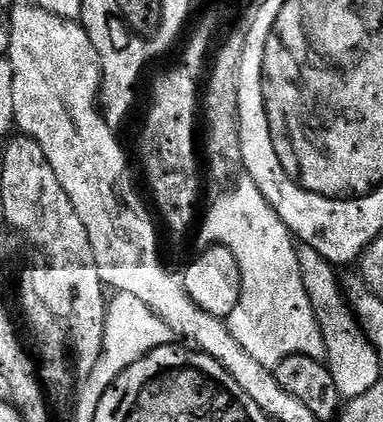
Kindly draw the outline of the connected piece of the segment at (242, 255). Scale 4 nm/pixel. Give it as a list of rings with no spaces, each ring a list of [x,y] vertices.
[[[245,176],[239,177],[227,190],[230,191],[220,195],[211,204],[210,211],[202,222],[202,231],[199,232],[198,238],[206,242],[202,244],[228,247],[232,256],[236,256],[240,264],[242,295],[228,319],[232,336],[240,340],[240,344],[250,356],[260,360],[260,364],[271,368],[278,367],[284,359],[293,354],[303,354],[319,360],[325,359],[328,354],[326,341],[318,327],[314,306],[304,288],[304,276],[300,272],[298,246],[294,235],[284,224],[284,220],[280,220],[272,204],[264,200],[260,188],[256,188],[252,179]]]

